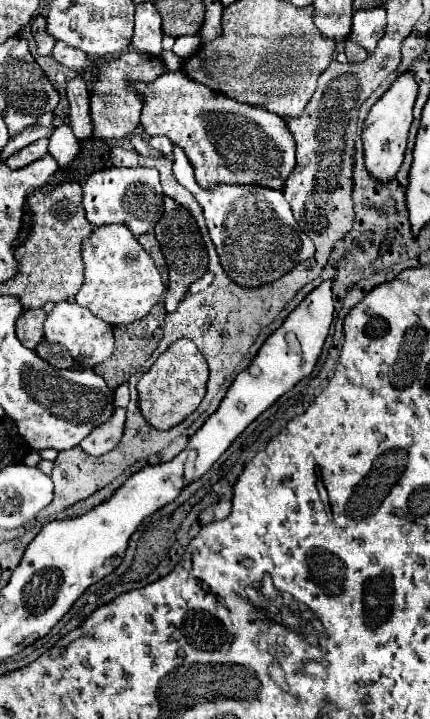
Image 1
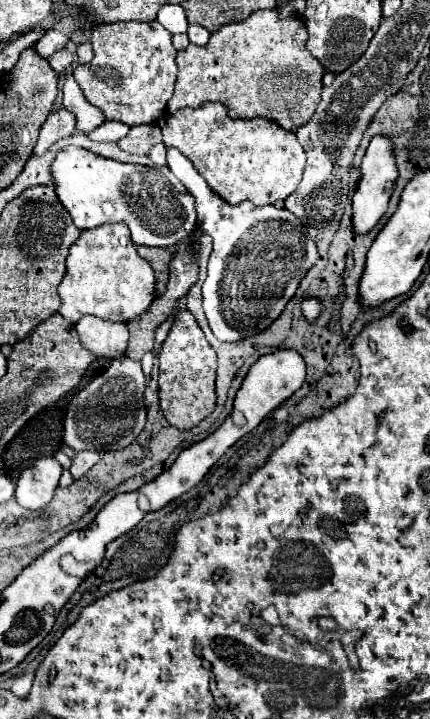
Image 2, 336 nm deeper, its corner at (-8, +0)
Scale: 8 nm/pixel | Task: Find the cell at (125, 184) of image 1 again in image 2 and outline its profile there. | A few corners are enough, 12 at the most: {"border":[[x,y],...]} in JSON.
{"border":[[78,146],[50,170],[80,230],[124,222],[168,248],[196,228],[194,196],[158,168]]}

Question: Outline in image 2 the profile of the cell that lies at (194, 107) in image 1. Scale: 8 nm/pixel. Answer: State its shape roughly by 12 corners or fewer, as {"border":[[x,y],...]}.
{"border":[[224,104],[164,116],[178,148],[228,204],[286,200],[306,152],[270,120]]}

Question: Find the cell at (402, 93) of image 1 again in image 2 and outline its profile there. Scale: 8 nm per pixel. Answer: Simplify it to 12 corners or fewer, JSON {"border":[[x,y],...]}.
{"border":[[386,136],[372,138],[352,196],[352,230],[384,216],[398,172]]}

